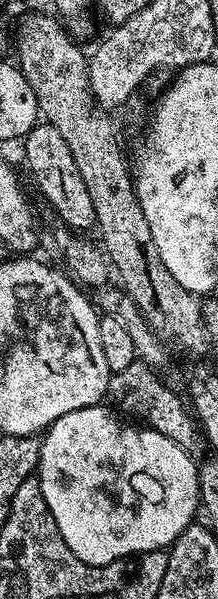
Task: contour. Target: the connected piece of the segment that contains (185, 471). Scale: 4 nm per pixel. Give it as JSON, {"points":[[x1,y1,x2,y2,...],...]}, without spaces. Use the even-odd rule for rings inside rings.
{"points":[[95,404,82,410,70,410,70,414,62,414,62,418,55,420,40,440,38,465,42,498,66,546,70,546,82,562,99,568,125,556,167,549,182,530,197,519,200,508,198,464,192,461,189,452,170,442,166,434,158,434,158,430,147,426,137,426,121,418,111,407,104,407]]}

